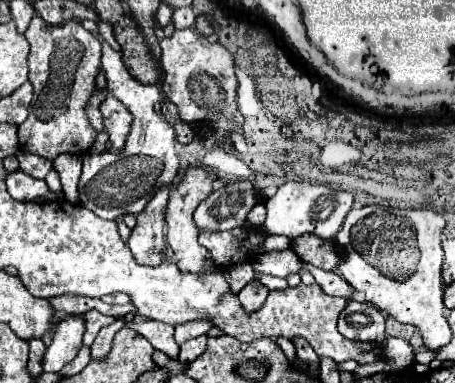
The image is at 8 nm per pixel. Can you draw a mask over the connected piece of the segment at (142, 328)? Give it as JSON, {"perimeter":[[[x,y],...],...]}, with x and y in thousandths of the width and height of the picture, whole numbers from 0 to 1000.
{"perimeter":[[[321,836],[312,846],[286,846],[295,862],[312,867],[316,883],[325,893],[334,893],[338,909],[356,914],[360,924],[369,924],[374,935],[391,935],[391,919],[396,919],[396,903],[387,898],[382,888],[382,856],[378,851],[365,851],[365,846],[352,846],[352,841],[338,841],[338,836]]]}

